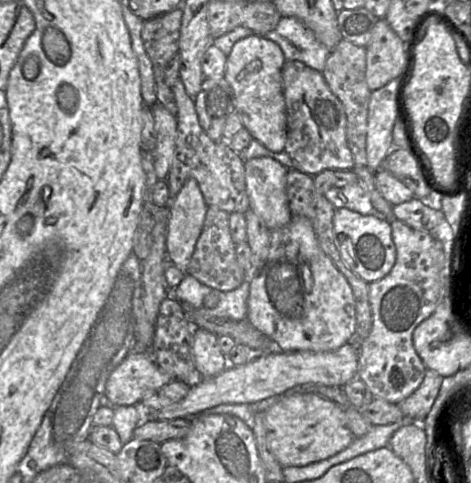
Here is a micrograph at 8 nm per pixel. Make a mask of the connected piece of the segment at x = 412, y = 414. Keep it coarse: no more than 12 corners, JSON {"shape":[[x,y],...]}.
{"shape":[[427,369],[421,385],[397,404],[406,419],[423,422],[443,377]]}

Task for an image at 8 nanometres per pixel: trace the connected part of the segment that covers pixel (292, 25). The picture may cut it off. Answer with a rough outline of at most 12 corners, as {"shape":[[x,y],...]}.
{"shape":[[282,16],[264,37],[286,61],[323,72],[331,53],[311,29]]}

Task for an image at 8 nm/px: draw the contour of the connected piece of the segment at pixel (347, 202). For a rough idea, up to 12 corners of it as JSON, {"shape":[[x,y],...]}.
{"shape":[[362,183],[332,187],[324,196],[338,208],[347,208],[380,220]]}

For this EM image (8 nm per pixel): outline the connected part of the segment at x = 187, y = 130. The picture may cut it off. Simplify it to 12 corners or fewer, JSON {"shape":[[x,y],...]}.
{"shape":[[180,78],[170,199],[194,178],[208,207],[250,208],[245,161],[199,123]]}

